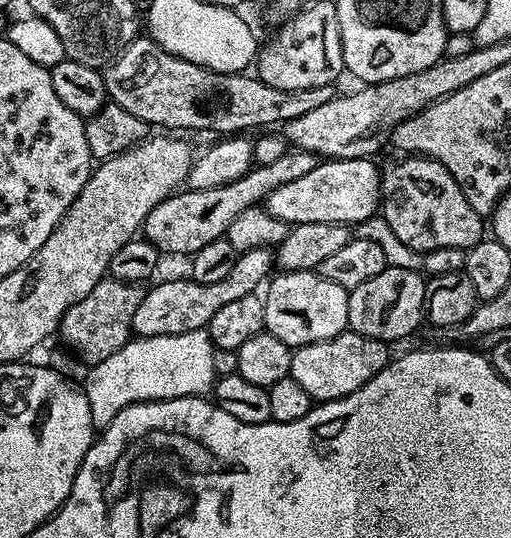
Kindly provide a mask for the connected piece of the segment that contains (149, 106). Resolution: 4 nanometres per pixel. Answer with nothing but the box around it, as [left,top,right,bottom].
[102,36,337,136]

